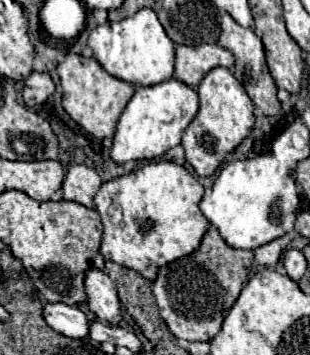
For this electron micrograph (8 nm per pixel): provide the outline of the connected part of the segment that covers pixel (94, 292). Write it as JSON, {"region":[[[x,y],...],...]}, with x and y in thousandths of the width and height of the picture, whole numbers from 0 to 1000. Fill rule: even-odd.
{"region":[[[284,761],[271,806],[284,828],[284,862],[310,885],[310,896],[355,918],[381,918],[381,907],[394,901],[394,879],[361,789],[329,761]]]}

